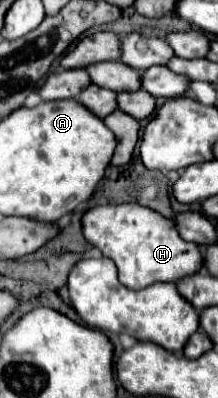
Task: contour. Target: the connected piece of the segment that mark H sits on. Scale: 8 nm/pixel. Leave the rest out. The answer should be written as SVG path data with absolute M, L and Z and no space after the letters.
M138 203L122 205L96 205L82 217L84 239L98 247L102 255L112 259L118 267L118 281L128 289L142 289L156 281L176 281L184 273L200 269L200 247L186 243L174 227L172 219L142 207Z

